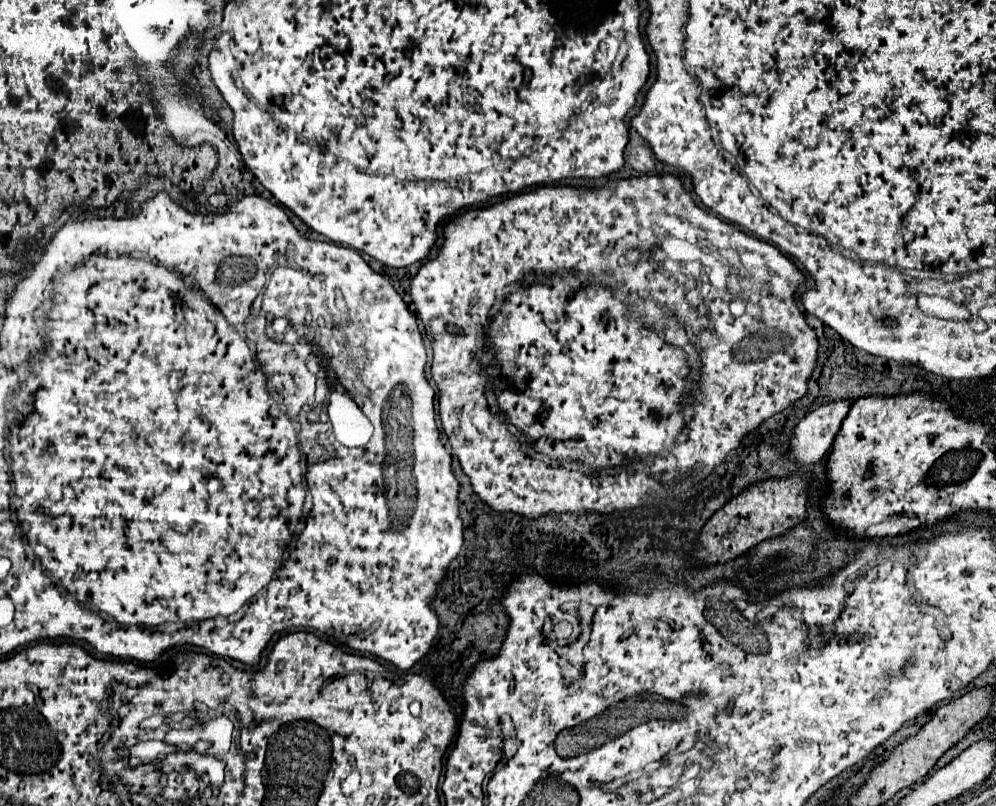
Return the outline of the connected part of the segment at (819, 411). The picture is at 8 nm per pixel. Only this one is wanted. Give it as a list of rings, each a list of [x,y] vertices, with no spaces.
[[[841,398],[809,412],[793,430],[791,450],[799,464],[815,464],[831,448],[843,420],[851,410],[851,400]]]

